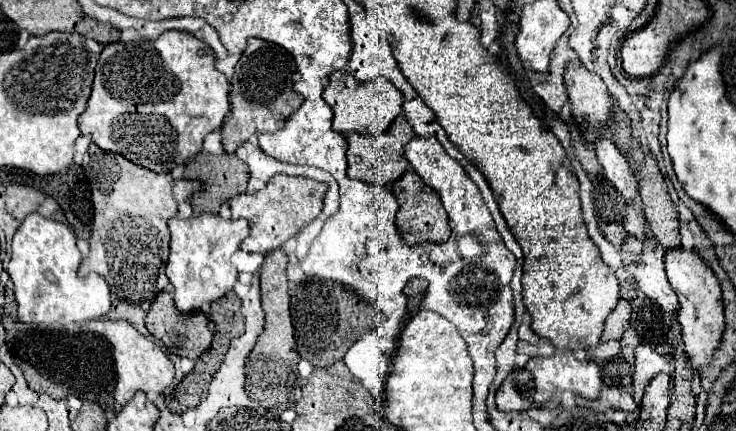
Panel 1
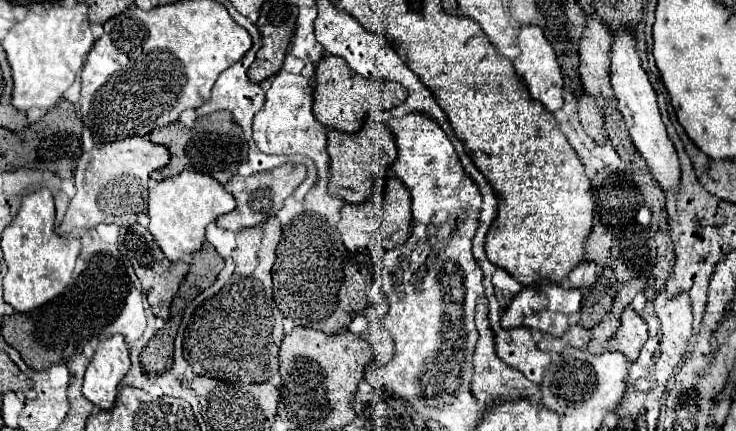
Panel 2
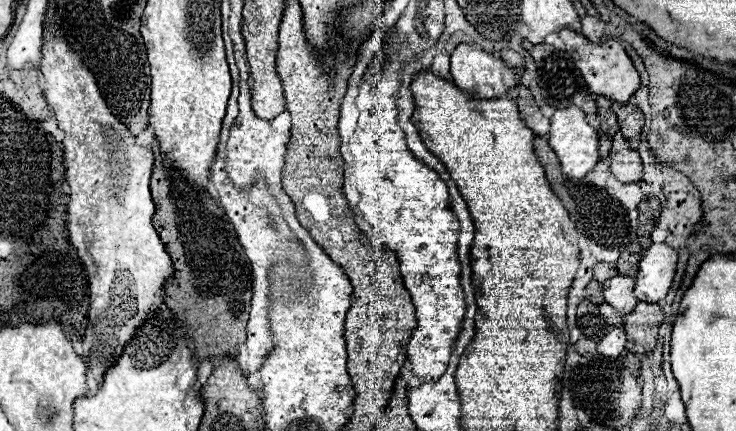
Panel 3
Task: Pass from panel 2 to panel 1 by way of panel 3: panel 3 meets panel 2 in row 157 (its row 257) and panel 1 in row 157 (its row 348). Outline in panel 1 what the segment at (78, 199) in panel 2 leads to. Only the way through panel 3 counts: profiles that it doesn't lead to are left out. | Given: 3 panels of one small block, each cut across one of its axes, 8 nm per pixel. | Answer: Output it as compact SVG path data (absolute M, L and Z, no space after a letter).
M96 144L86 152L82 168L90 184L94 220L90 256L84 258L78 274L102 274L112 286L110 290L132 304L150 302L160 292L170 290L170 282L164 274L170 254L170 230L166 222L176 216L181 202L188 201L192 194L201 190L202 183L184 178L176 180L170 174L144 170L120 154L100 150Z

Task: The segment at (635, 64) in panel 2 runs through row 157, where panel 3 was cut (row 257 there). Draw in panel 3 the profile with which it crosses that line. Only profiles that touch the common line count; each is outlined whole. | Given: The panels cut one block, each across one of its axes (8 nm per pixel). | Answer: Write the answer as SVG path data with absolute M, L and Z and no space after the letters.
M652 244L638 264L634 294L638 300L660 302L668 294L676 274L678 254L666 244Z

